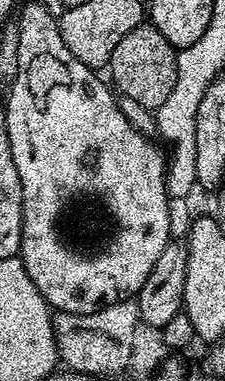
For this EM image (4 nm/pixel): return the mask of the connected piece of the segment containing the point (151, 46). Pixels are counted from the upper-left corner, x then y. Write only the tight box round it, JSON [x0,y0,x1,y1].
[108,22,178,110]

